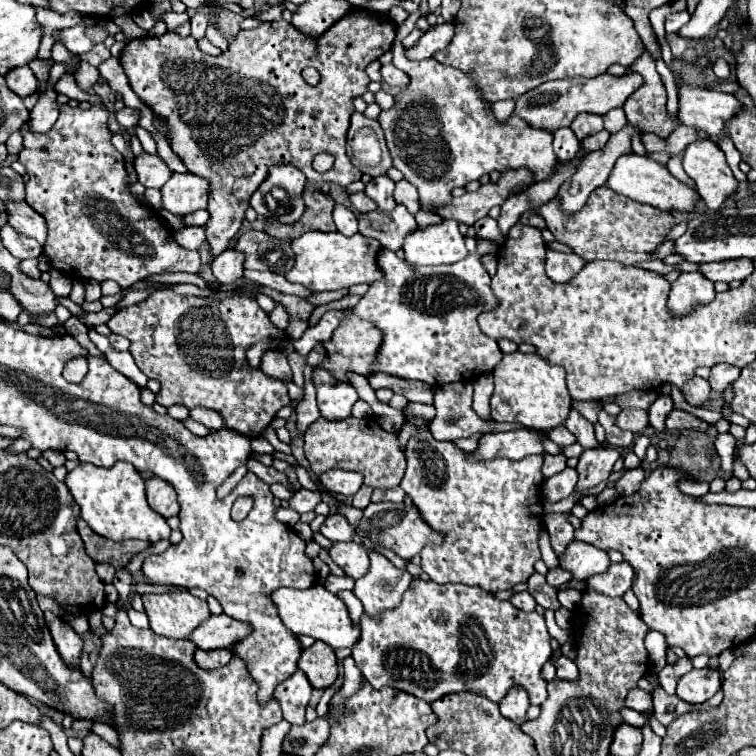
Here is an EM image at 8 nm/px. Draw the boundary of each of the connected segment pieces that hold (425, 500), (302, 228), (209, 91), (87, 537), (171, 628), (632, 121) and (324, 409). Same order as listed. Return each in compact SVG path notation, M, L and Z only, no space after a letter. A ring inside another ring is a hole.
M406 416L406 422L416 426L416 434L406 444L406 472L400 488L414 500L422 518L434 528L446 534L440 546L424 546L420 552L420 568L438 584L460 582L468 586L480 586L486 592L496 594L498 590L514 588L518 582L526 582L534 572L534 562L540 560L538 534L542 528L542 456L524 456L522 460L494 458L476 460L468 452L456 448L452 442L438 442L428 430L424 418Z
M306 186L302 192L306 210L302 214L302 218L294 224L280 224L274 218L264 218L266 226L264 232L276 236L276 238L286 238L286 240L296 240L300 238L304 232L308 230L318 230L318 232L336 232L334 220L332 220L332 208L334 208L334 200L326 194L322 194L320 190Z
M356 8L342 16L336 24L332 24L332 28L328 28L328 32L324 32L318 40L312 40L310 36L298 32L286 20L276 20L264 22L252 30L240 30L238 36L230 40L230 48L220 56L204 54L196 46L194 36L182 38L174 32L166 32L158 38L136 38L124 46L120 64L128 76L130 88L156 118L170 126L170 148L182 160L188 172L204 176L212 184L206 208L210 220L204 226L212 258L224 252L242 228L244 212L250 206L248 200L260 186L260 180L264 180L272 164L296 164L296 168L300 168L310 182L334 182L348 186L360 180L362 172L350 162L344 148L350 116L354 114L352 100L364 96L364 92L368 90L370 78L364 68L392 48L394 36L396 24L392 20L382 20L368 8ZM306 66L318 66L318 72L322 76L318 86L308 86L304 82L302 70ZM320 152L330 152L336 158L334 166L324 174L312 168L312 158Z
M78 518L76 526L78 526L78 534L82 536L82 540L86 544L88 556L94 562L106 562L106 564L112 564L114 568L124 568L132 560L134 554L138 554L138 552L142 552L144 548L150 546L150 544L140 542L140 540L114 542L114 540L102 538L96 532L92 532L82 518Z
M188 590L144 594L142 602L152 632L166 638L188 638L192 628L210 616L208 604L200 598L194 598Z
M644 52L632 68L644 76L644 88L630 96L624 104L624 114L630 126L638 128L642 134L656 134L662 140L680 126L680 120L670 120L666 114L666 90L660 74L656 72L656 62Z
M314 368L314 384L318 390L318 410L326 420L346 420L352 414L352 406L358 400L358 392L346 384L328 384L324 378L316 378L316 374L328 374L324 370Z

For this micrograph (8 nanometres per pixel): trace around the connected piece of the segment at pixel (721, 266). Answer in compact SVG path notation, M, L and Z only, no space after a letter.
M724 260L716 264L700 264L698 272L706 276L712 282L732 282L732 280L744 280L752 274L752 262L750 260Z

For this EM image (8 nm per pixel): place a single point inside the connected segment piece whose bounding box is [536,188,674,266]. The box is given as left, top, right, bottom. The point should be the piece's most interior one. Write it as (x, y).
(610, 227)

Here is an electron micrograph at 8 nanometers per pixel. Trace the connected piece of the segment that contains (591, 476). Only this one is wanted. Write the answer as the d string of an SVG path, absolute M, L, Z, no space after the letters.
M606 446L584 450L582 456L580 456L580 460L578 460L578 466L576 466L576 470L580 474L576 490L594 488L596 484L608 480L608 476L612 474L614 462L620 456L622 454L616 448L606 448Z

